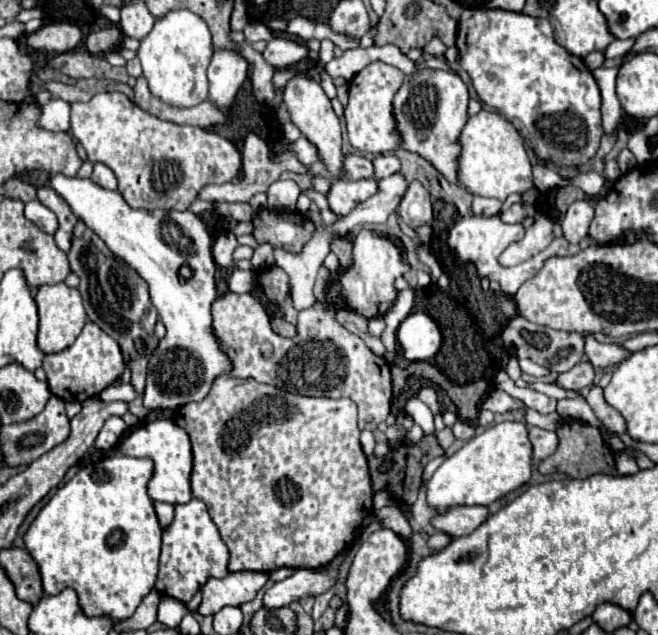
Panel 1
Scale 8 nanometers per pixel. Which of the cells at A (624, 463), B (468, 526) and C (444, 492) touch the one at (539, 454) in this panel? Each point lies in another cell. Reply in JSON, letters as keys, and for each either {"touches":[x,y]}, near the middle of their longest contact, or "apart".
{"A":"apart","B":"apart","C":{"touches":[531,446]}}

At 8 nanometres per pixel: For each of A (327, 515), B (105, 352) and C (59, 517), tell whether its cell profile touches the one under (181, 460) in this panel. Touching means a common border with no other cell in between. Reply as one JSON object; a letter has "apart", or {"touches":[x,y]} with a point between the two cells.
{"A":{"touches":[191,453]},"B":"apart","C":{"touches":[151,476]}}

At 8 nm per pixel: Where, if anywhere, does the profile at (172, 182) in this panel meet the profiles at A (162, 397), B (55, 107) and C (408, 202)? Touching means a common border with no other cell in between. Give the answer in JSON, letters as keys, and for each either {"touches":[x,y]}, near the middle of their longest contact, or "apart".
{"A":{"touches":[148,209]},"B":{"touches":[69,119]},"C":"apart"}

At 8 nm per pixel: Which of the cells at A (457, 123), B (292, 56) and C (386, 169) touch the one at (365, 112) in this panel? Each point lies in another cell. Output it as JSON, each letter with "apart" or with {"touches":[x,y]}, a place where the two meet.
{"A":{"touches":[393,114]},"B":"apart","C":{"touches":[382,153]}}

